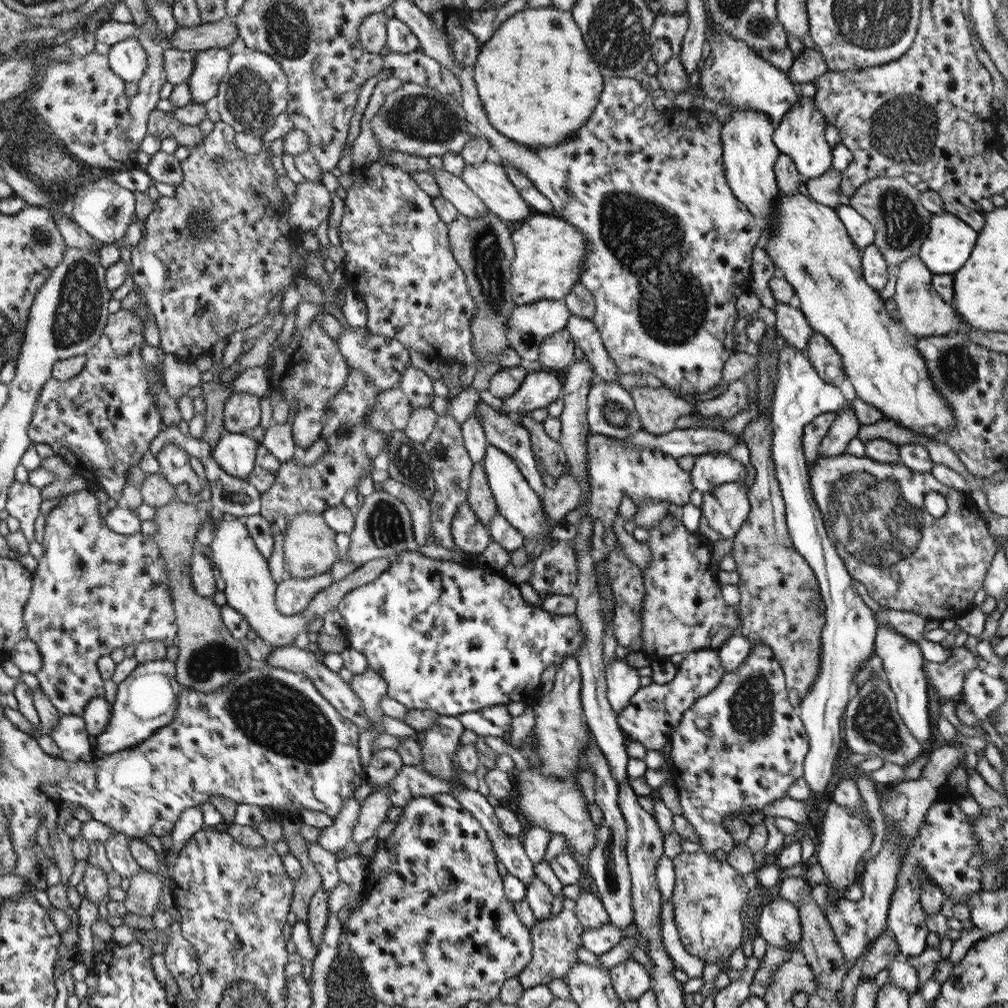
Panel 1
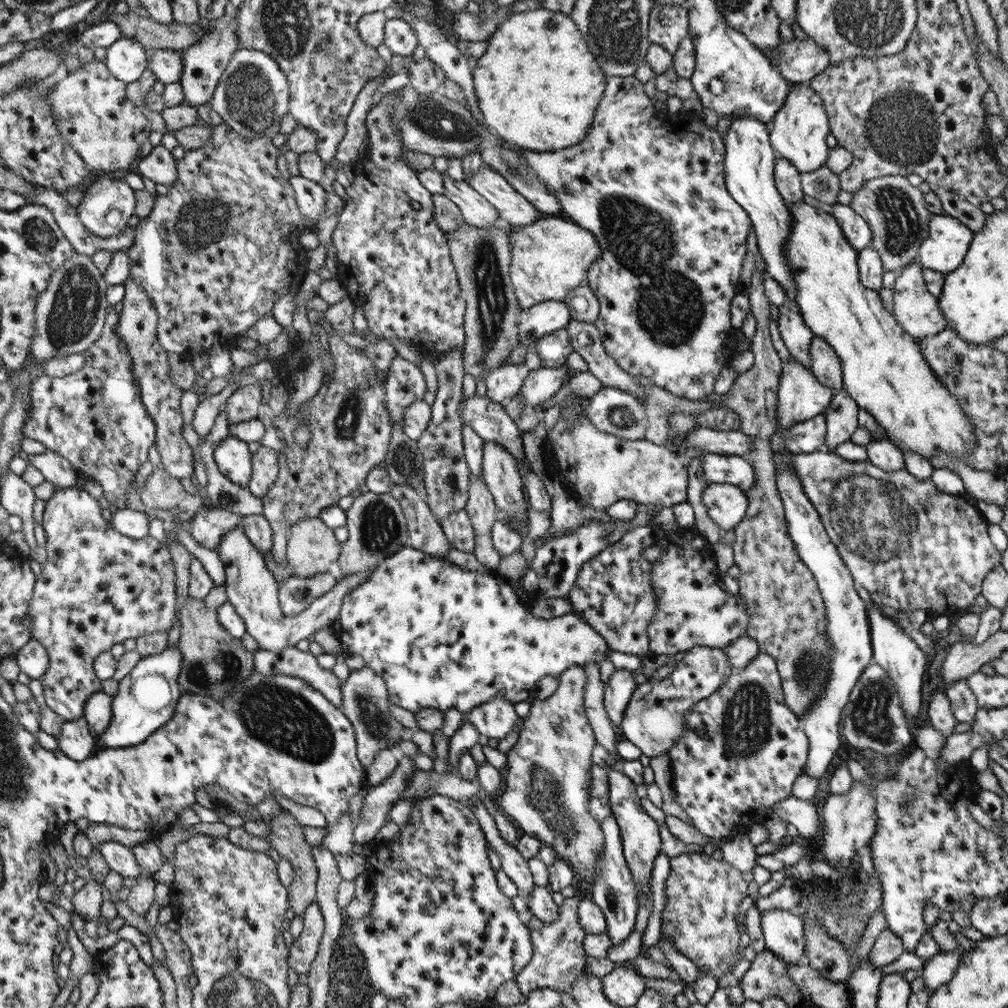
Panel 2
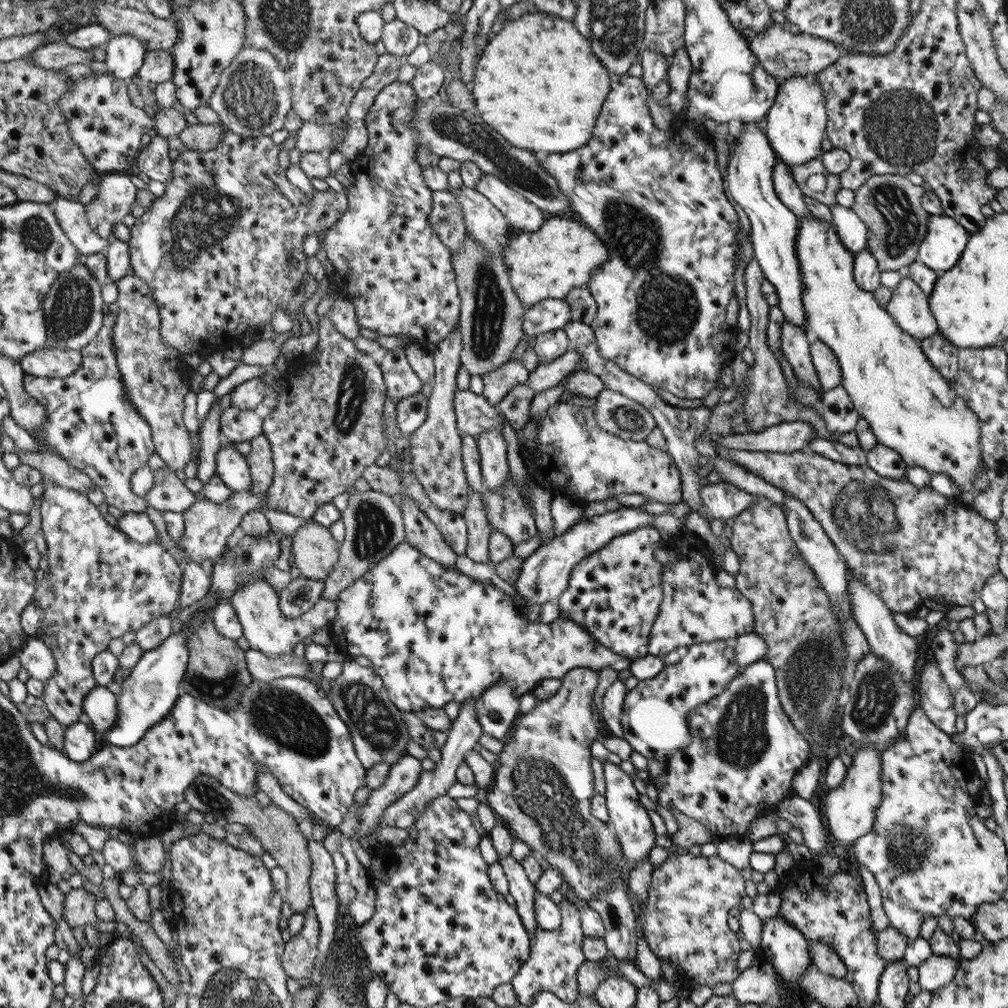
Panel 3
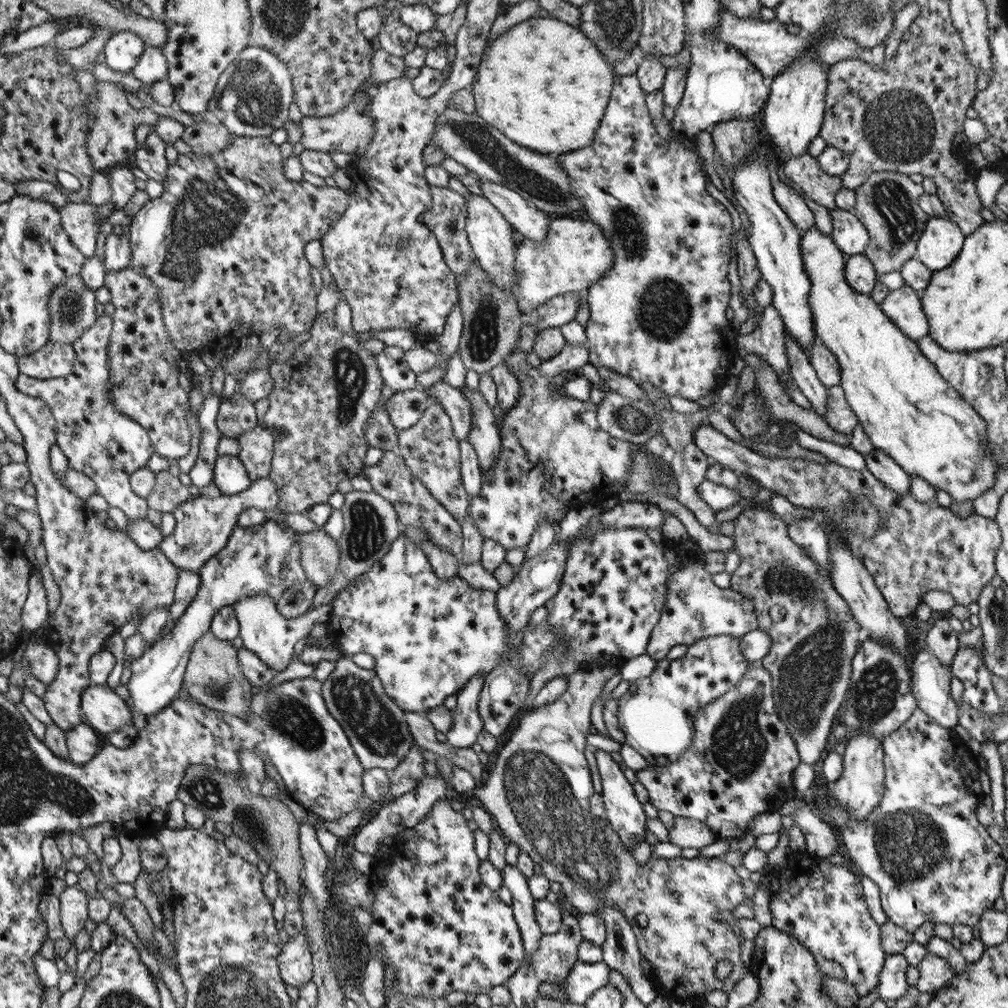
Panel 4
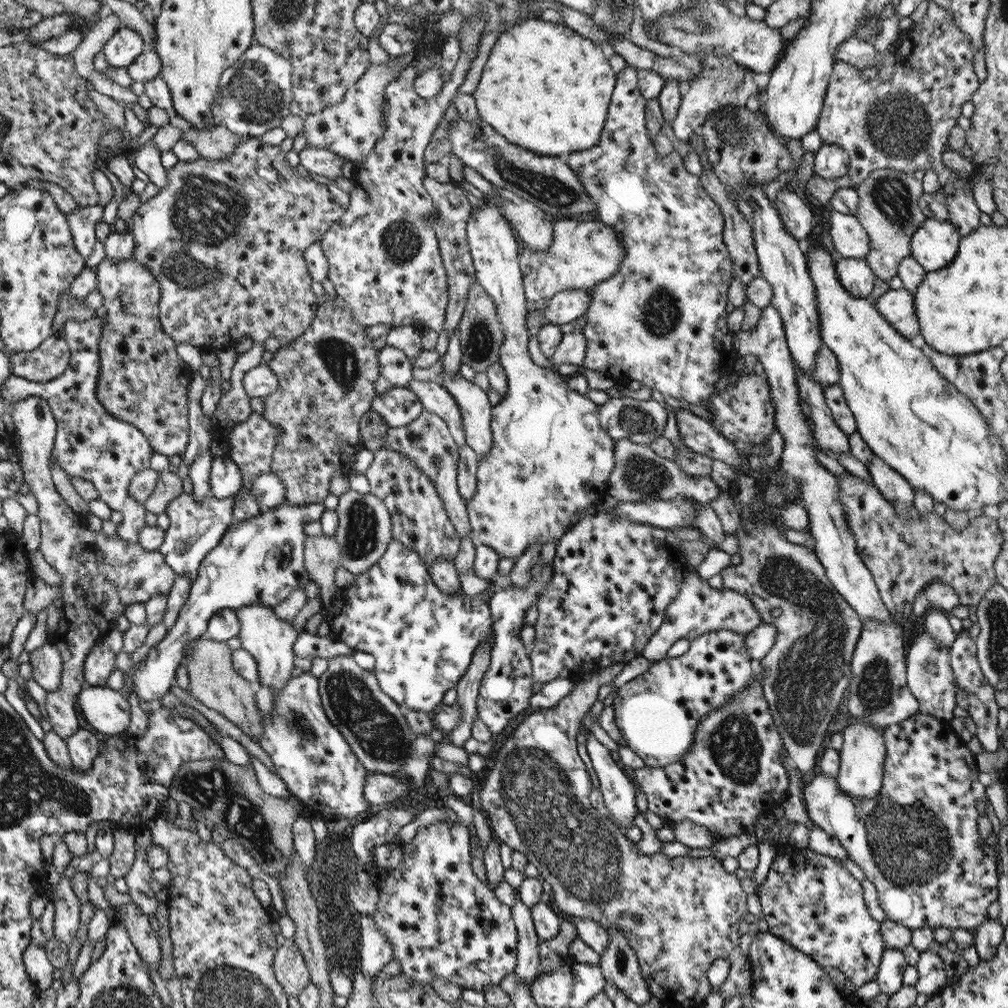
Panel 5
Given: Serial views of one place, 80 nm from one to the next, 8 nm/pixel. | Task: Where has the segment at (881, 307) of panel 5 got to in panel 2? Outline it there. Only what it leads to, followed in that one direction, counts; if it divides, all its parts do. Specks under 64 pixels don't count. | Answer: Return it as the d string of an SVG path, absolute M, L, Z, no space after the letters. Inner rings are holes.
M915 259L908 264L908 266L901 269L901 273L897 276L893 291L893 316L896 318L899 326L916 340L940 334L940 332L949 328L948 321L946 321L946 318L942 315L942 311L939 309L937 297L931 292L928 292L926 288L918 259Z

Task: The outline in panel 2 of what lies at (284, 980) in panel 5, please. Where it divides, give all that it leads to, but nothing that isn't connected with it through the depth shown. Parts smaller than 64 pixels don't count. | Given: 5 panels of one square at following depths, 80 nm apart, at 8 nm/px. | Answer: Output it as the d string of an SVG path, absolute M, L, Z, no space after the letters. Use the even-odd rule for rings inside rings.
M314 901L303 914L303 930L298 940L290 947L287 963L294 972L307 974L316 958L319 943L324 933L324 919L318 903Z

